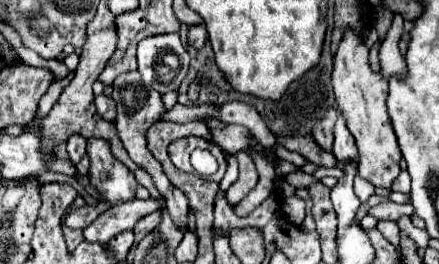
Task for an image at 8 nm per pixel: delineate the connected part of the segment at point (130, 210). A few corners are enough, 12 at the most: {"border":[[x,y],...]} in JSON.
{"border":[[129,200],[109,208],[83,234],[87,242],[111,238],[155,212],[161,202]]}

